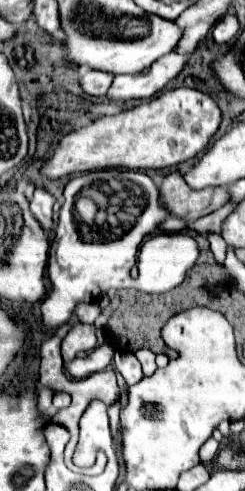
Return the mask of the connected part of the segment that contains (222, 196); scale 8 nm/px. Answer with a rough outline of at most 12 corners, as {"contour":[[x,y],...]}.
{"contour":[[180,171],[160,195],[172,215],[196,221],[228,203],[228,187],[196,191]]}

